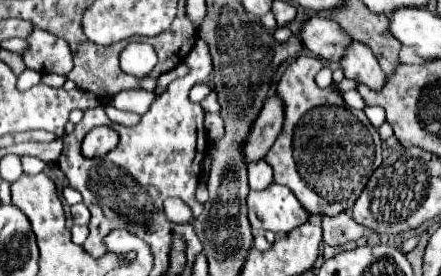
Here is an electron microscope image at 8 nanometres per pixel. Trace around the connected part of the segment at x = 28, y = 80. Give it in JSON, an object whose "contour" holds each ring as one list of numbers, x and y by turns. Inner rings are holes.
{"contour":[[25,69,25,71,19,75,19,79,17,79,17,89,21,89,21,91,31,89,31,87,37,85,39,81,41,81,41,75,39,75,37,71,33,71,33,69]]}

